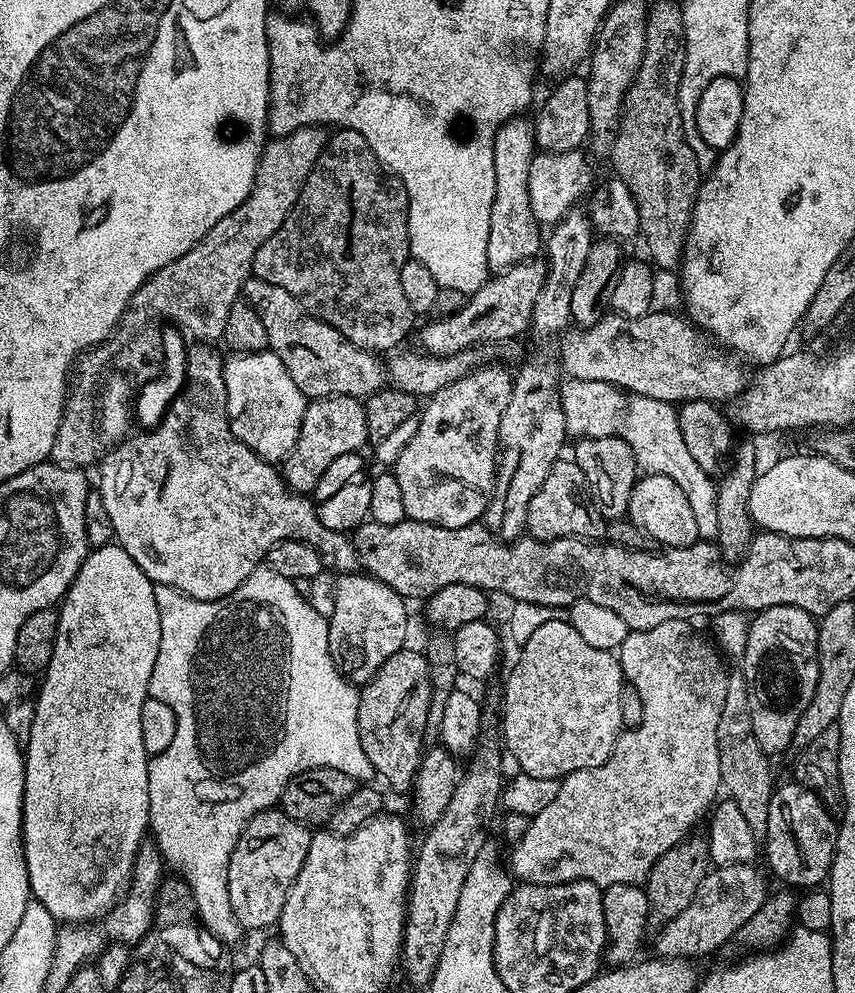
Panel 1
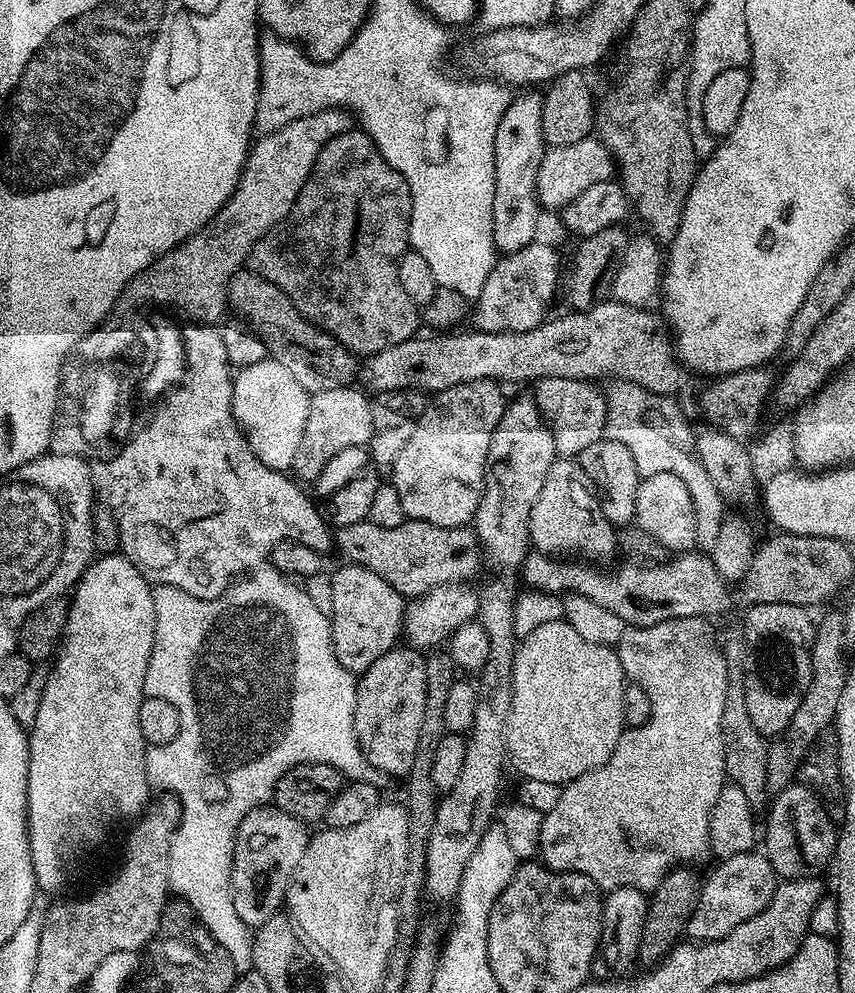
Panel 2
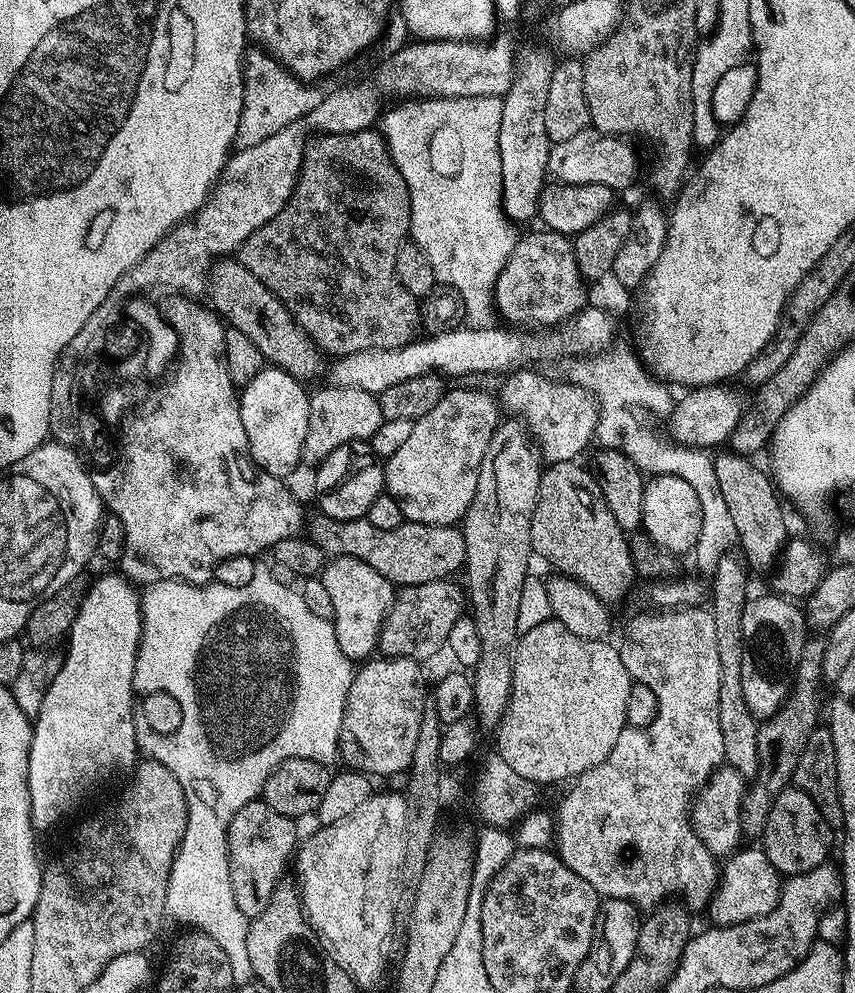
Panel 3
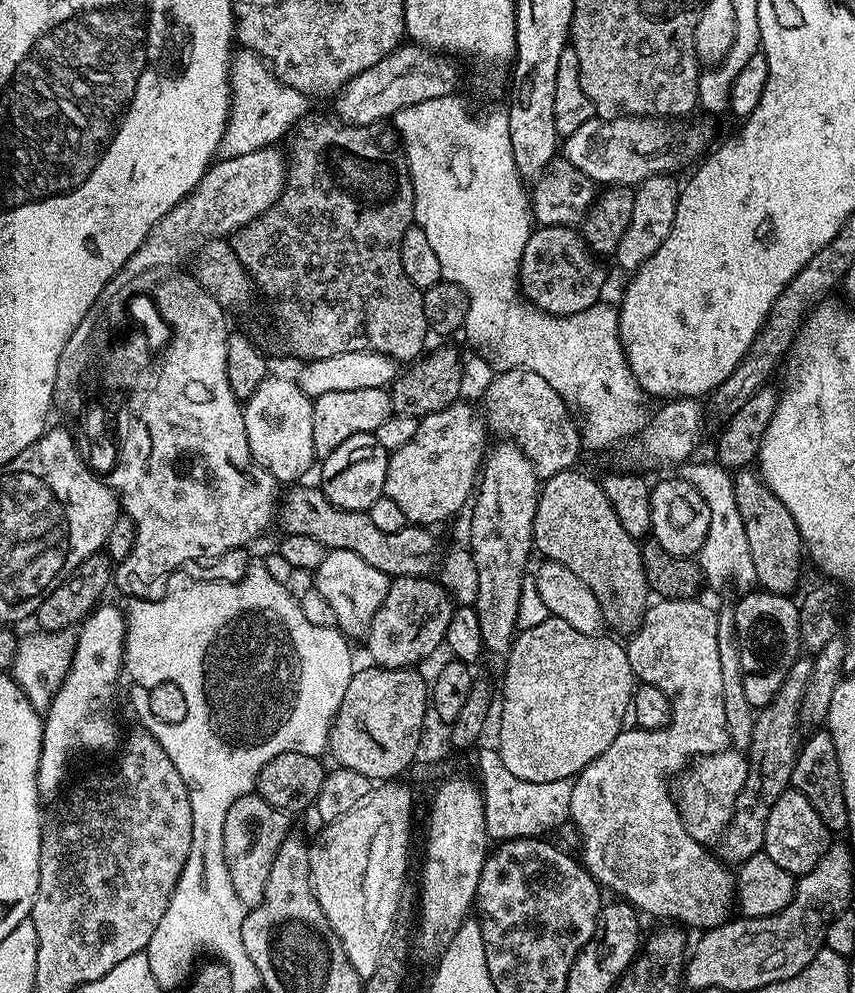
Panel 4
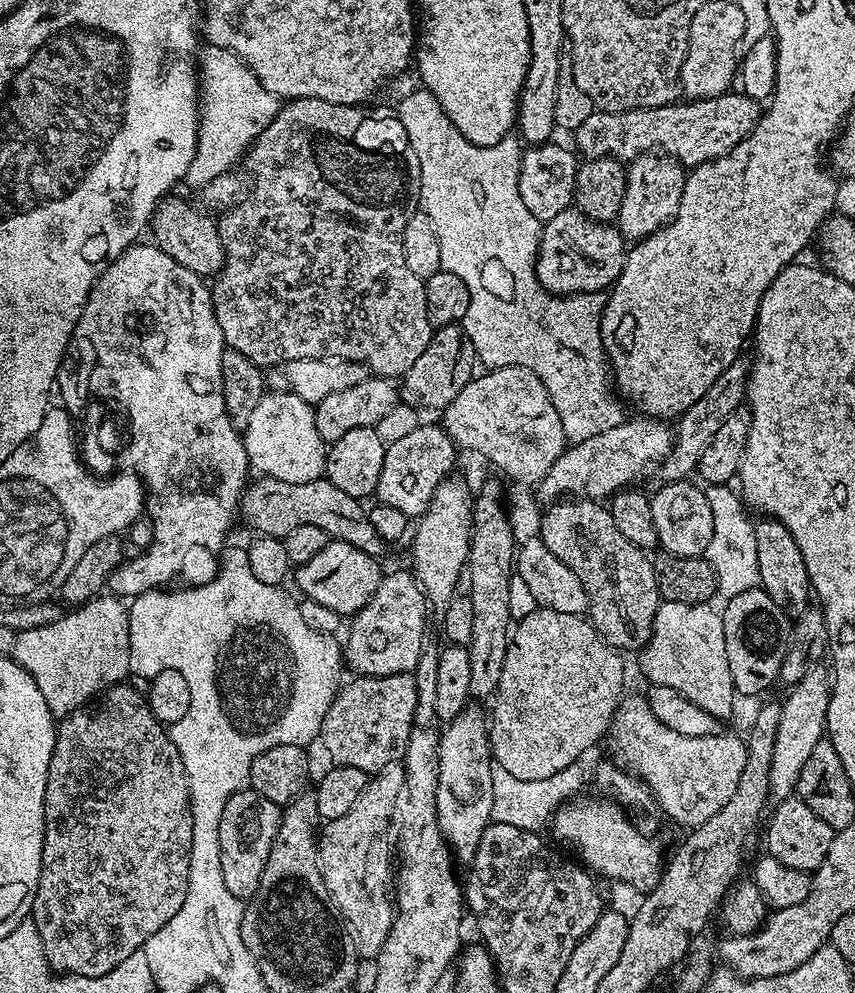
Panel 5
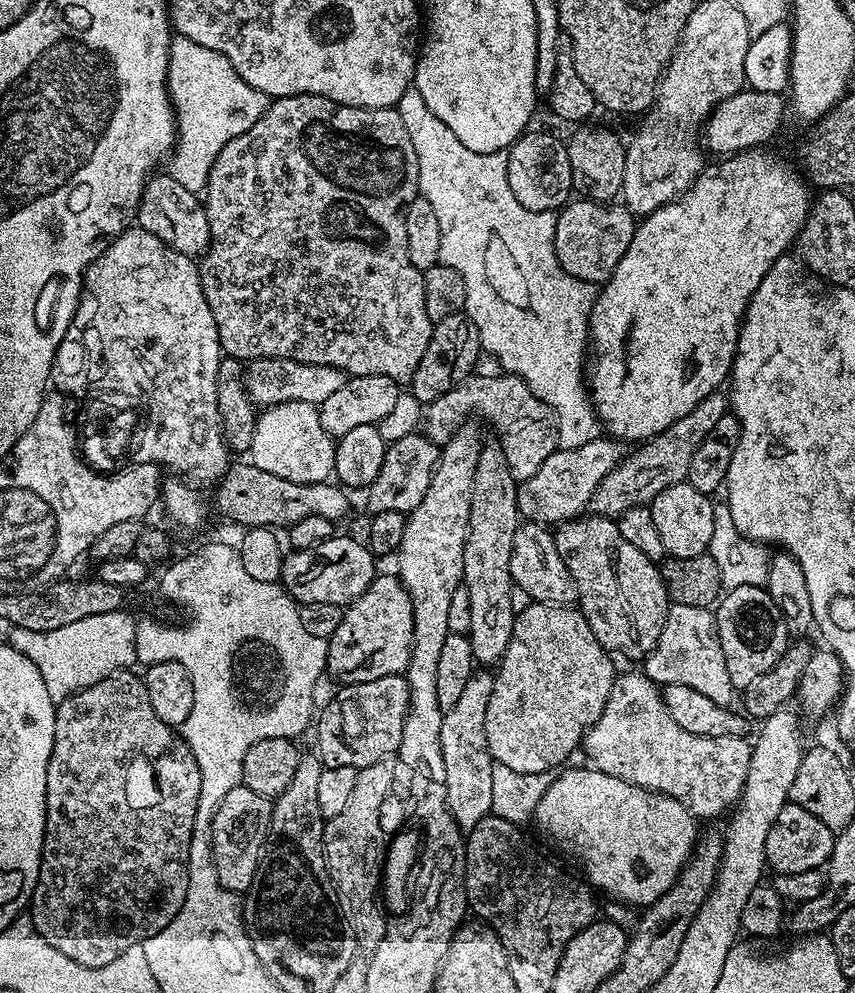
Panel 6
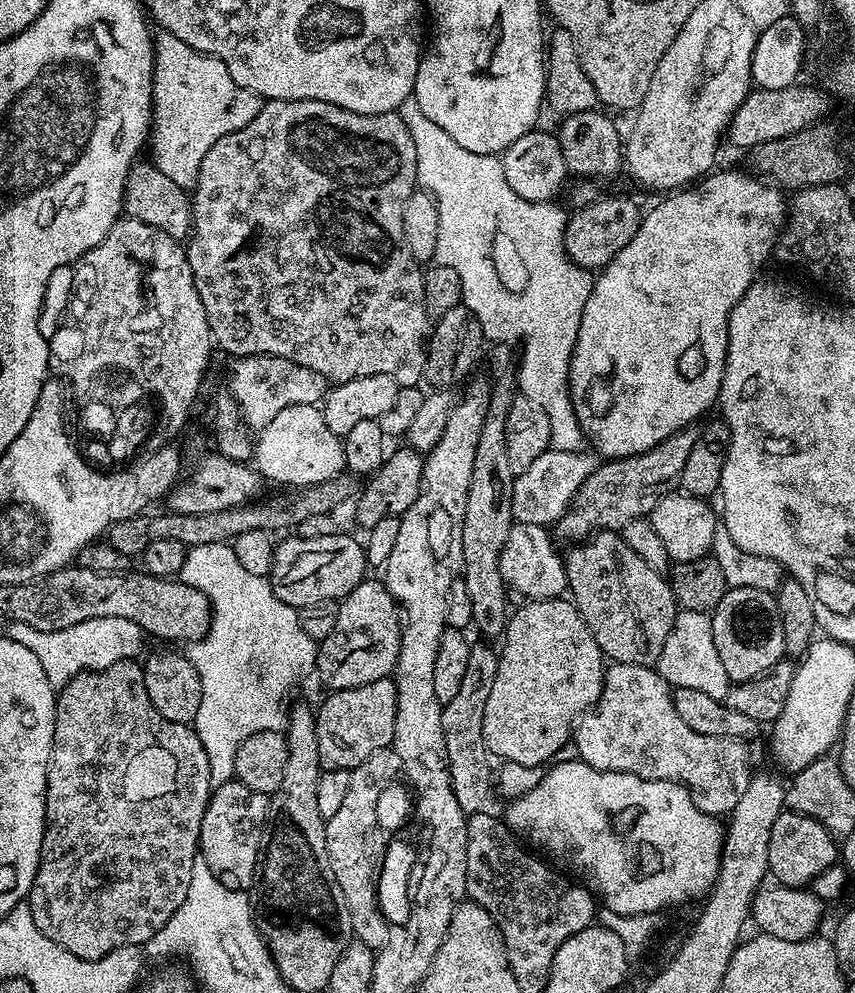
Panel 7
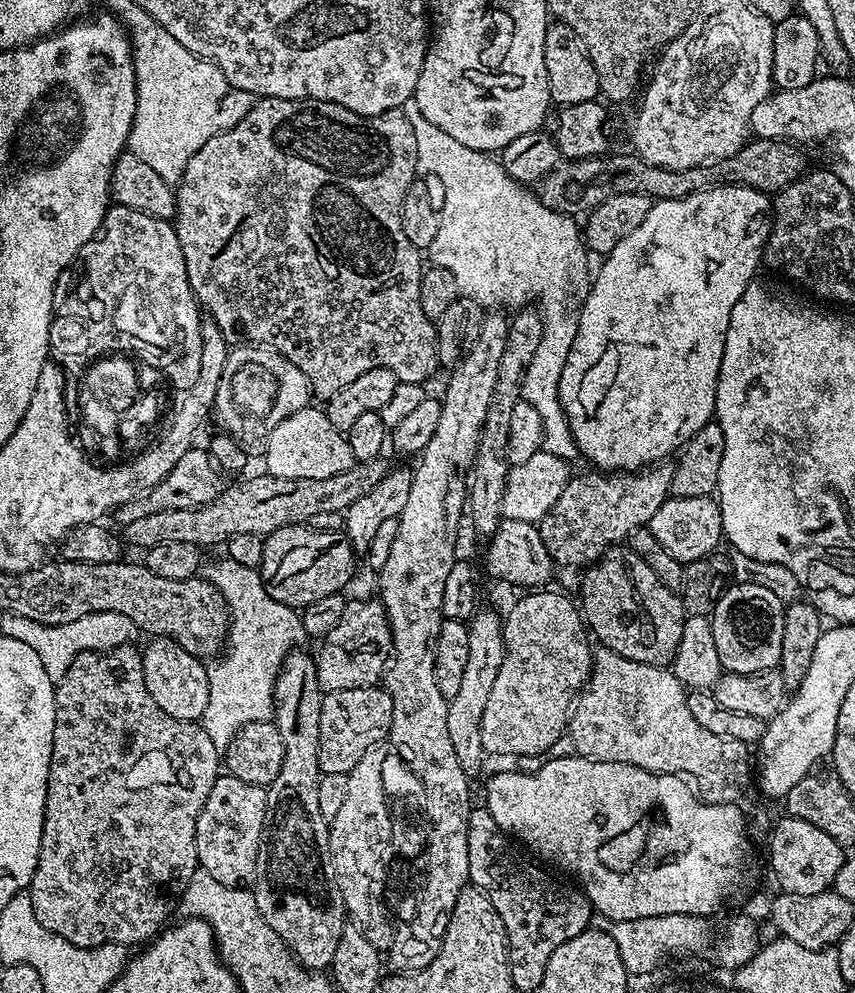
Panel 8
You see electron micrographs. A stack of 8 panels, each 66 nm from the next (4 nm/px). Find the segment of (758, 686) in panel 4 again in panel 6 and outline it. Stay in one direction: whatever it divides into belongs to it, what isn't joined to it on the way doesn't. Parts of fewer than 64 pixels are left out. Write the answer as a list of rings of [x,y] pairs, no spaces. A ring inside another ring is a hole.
[[[738,586],[727,589],[715,605],[714,615],[722,658],[726,658],[726,671],[730,674],[732,687],[745,690],[771,670],[787,650],[790,637],[786,622],[778,606],[774,606],[774,598],[770,598],[767,587]]]

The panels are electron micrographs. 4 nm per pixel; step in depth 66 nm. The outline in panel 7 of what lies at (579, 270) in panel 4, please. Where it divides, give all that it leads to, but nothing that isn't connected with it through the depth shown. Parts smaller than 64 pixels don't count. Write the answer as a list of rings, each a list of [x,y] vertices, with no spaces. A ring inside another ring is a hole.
[[[624,196],[598,198],[585,208],[577,208],[568,216],[568,225],[564,231],[564,251],[580,268],[599,270],[606,267],[611,260],[638,234],[642,219],[642,208]]]

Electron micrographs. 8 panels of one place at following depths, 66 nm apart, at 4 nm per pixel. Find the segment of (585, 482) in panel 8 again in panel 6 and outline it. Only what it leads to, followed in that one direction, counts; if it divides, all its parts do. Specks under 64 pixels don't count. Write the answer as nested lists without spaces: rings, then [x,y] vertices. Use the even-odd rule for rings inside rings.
[[[723,391],[711,392],[686,418],[674,422],[662,434],[645,440],[639,445],[637,452],[630,452],[617,464],[616,468],[602,478],[598,490],[594,490],[592,501],[589,502],[587,511],[598,516],[615,518],[621,516],[626,510],[630,510],[639,504],[651,505],[653,498],[662,494],[666,486],[683,484],[688,479],[690,462],[694,459],[694,453],[698,446],[702,446],[702,438],[710,434],[715,424],[724,416],[729,415],[730,400]]]

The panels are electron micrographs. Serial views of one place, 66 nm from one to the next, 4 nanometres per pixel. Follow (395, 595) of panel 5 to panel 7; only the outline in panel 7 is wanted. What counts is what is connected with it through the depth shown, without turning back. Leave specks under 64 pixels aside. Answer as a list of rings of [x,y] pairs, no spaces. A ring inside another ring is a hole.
[[[365,578],[350,594],[339,601],[338,622],[334,622],[334,630],[319,641],[316,649],[315,675],[320,675],[322,683],[332,692],[350,690],[354,686],[366,686],[366,682],[387,680],[396,671],[396,659],[400,653],[400,629],[402,613],[400,605],[384,585],[383,579]]]

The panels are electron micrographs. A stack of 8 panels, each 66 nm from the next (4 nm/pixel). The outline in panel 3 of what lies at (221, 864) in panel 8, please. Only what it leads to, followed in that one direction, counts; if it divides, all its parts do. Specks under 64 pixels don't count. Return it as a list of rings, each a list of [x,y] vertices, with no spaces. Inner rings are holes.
[[[260,798],[250,801],[234,814],[228,828],[230,886],[234,890],[234,902],[244,916],[251,918],[262,914],[262,910],[266,910],[264,900],[272,900],[272,891],[281,879],[284,862],[291,852],[293,855],[298,844],[296,824],[293,817],[278,814],[278,810]],[[236,864],[240,864],[240,872],[236,872]],[[260,868],[264,868],[264,876],[268,876],[268,880],[256,880],[256,872],[260,872]]]

